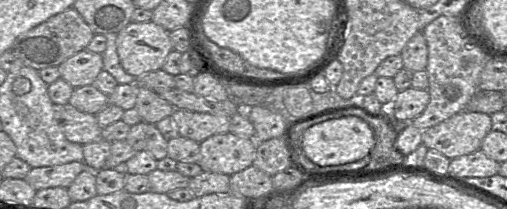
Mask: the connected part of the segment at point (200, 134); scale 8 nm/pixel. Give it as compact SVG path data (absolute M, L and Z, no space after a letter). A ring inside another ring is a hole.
M174 109L171 117L180 136L198 143L211 135L229 132L231 118L187 109Z

